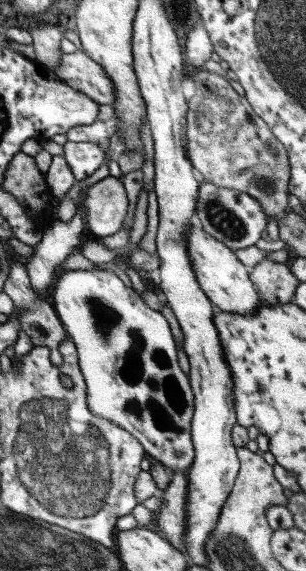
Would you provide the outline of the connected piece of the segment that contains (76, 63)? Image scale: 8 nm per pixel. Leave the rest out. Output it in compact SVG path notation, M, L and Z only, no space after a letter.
M77 50L73 54L63 54L55 74L61 82L77 88L99 104L113 104L117 100L117 88L109 78L109 72L85 52Z

